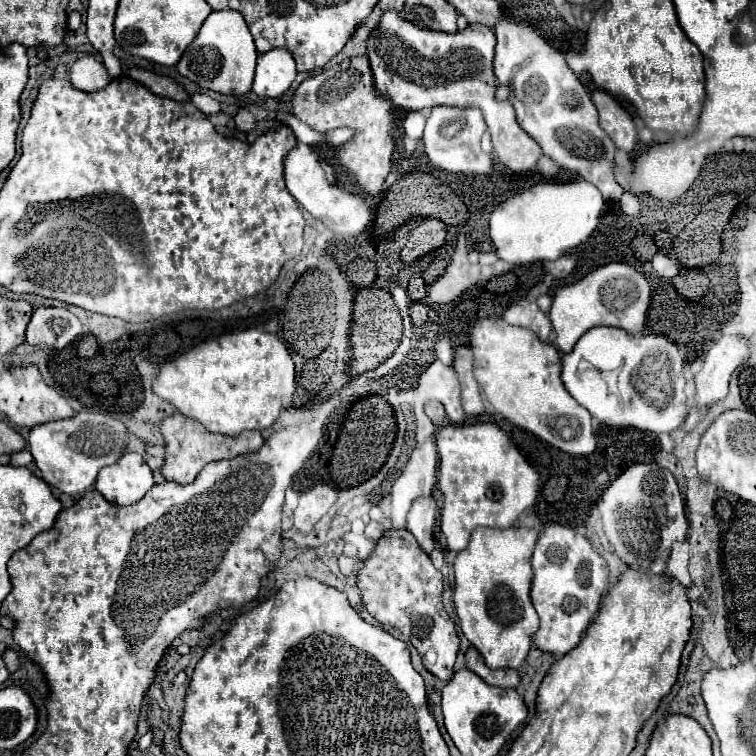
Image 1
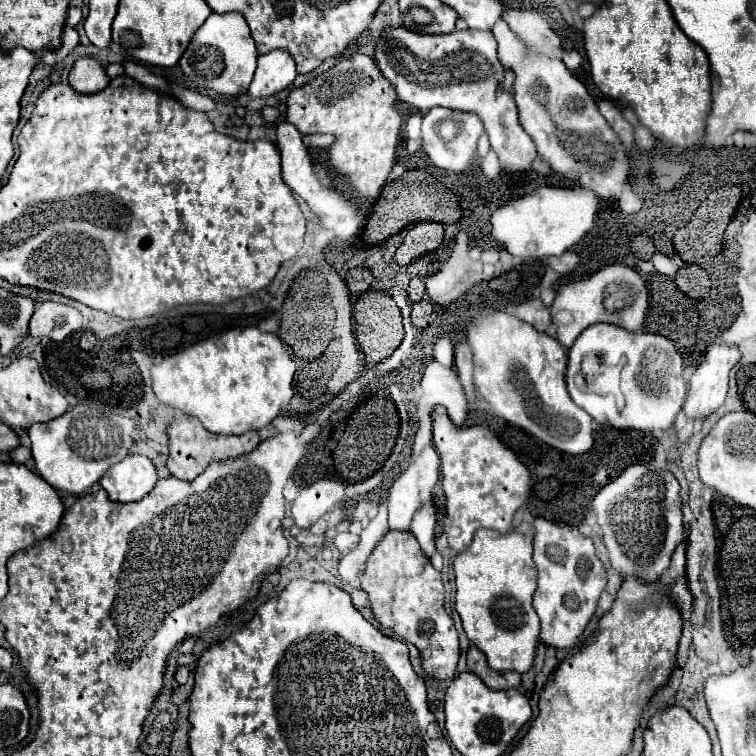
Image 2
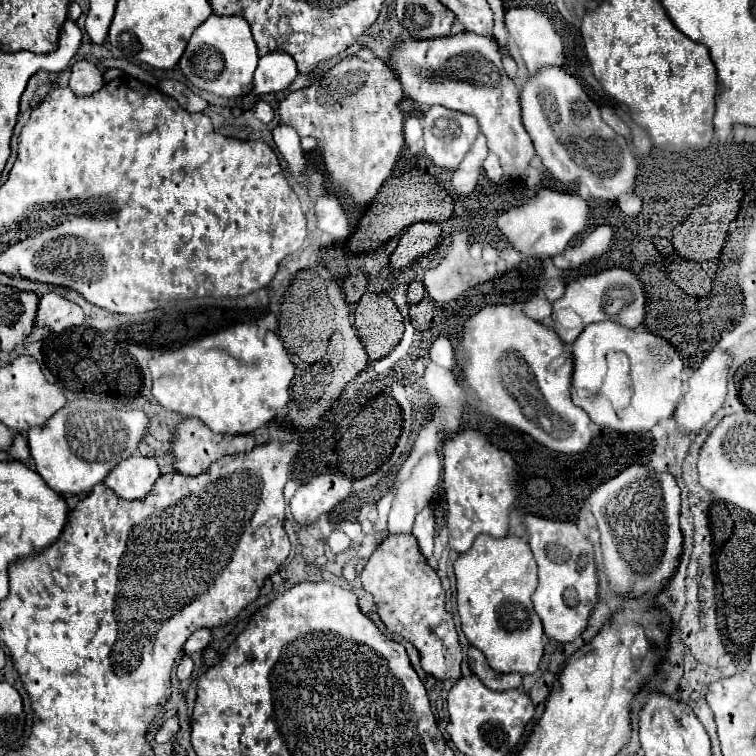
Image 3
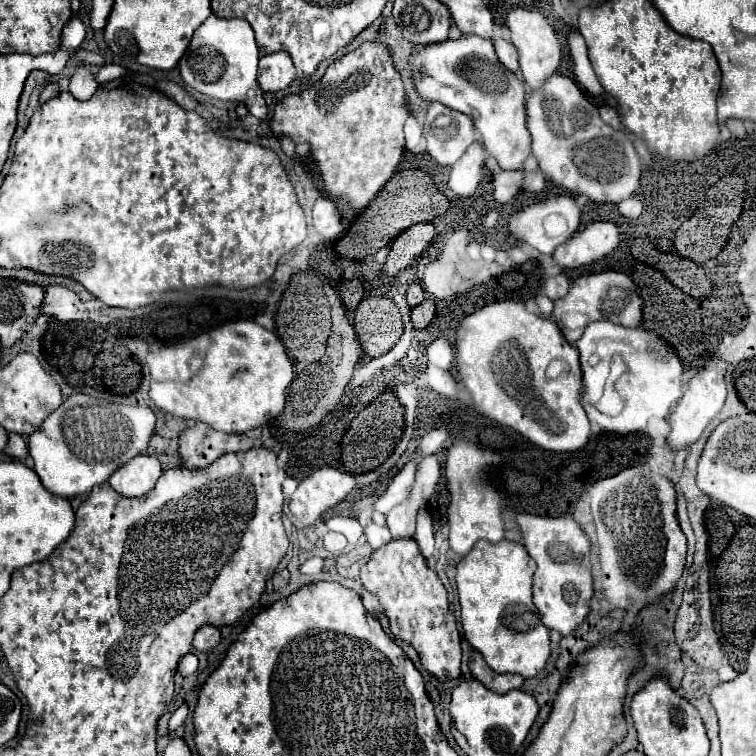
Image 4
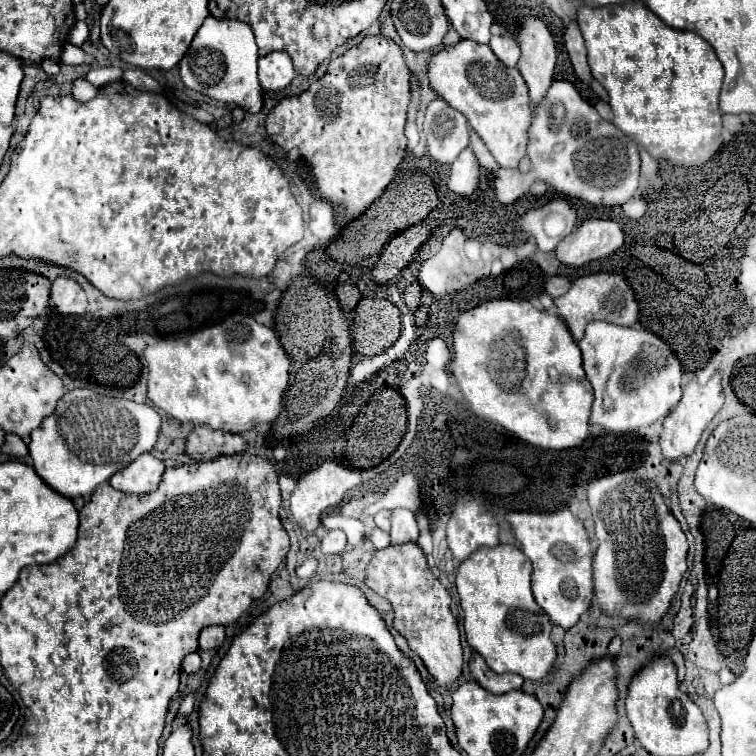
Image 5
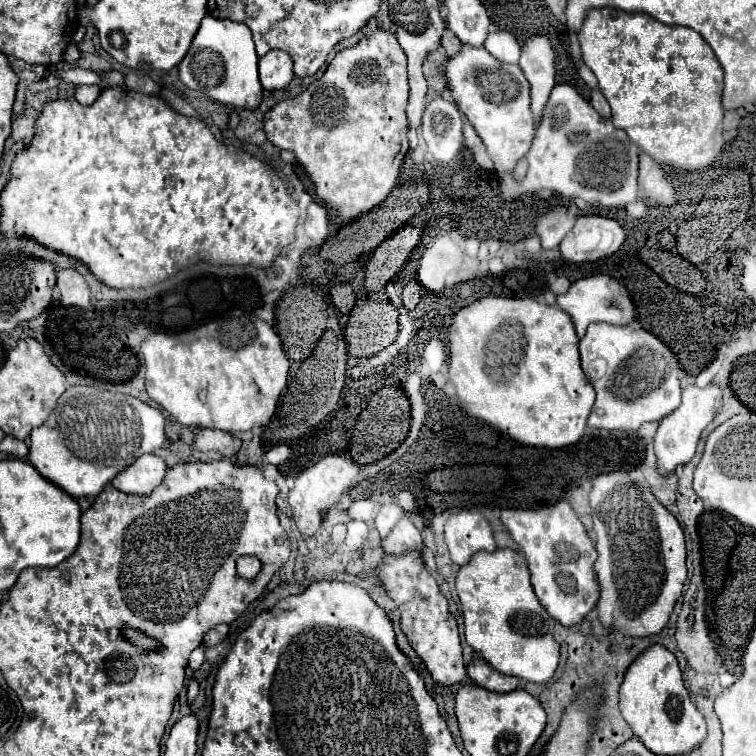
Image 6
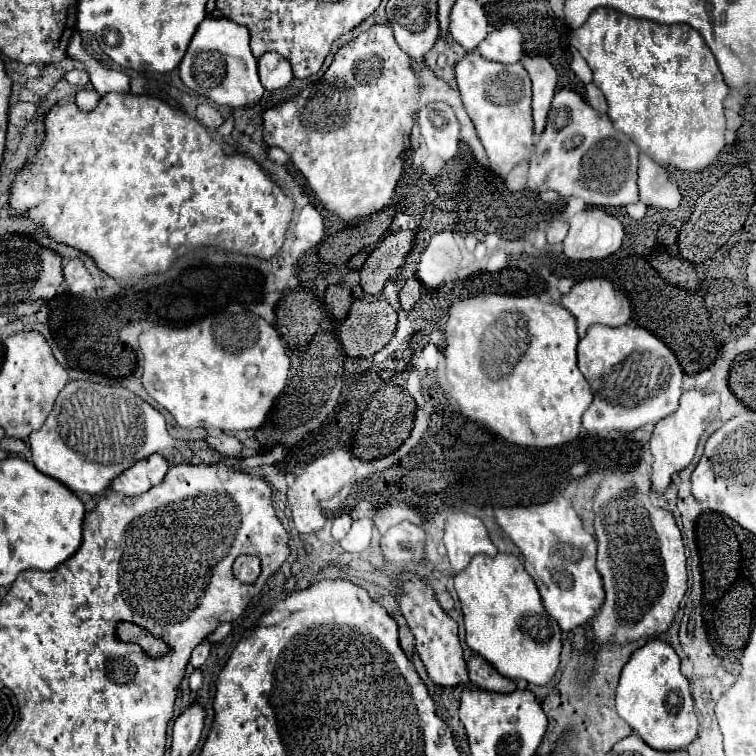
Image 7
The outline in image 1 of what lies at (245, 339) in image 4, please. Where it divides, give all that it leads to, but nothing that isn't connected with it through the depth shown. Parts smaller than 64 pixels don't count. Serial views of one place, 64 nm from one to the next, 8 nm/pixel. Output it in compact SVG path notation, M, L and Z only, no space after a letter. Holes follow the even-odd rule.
M258 328L230 332L202 342L180 358L164 364L154 380L154 392L158 396L174 404L184 416L198 420L206 430L224 436L238 436L244 430L270 428L278 420L280 410L284 408L284 400L292 398L294 390L294 362L286 346L278 340L276 334L268 334Z

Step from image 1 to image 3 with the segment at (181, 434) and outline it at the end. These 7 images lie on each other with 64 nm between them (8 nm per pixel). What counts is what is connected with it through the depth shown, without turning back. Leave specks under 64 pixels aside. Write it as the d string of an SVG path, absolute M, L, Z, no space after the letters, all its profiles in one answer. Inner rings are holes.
M184 418L174 432L174 470L184 476L196 476L198 472L204 472L212 462L216 462L222 456L228 454L240 454L240 452L250 452L256 446L256 440L252 434L246 436L230 436L230 434L214 434L204 422L198 418Z

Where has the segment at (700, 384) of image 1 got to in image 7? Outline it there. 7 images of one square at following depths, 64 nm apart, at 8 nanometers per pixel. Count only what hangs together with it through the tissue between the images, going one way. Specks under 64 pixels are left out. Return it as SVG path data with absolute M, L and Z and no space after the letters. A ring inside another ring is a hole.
M686 390L680 398L680 408L656 424L652 440L650 440L650 450L654 456L650 480L652 480L652 488L656 494L662 494L668 488L672 474L684 470L692 462L698 440L700 440L702 432L706 430L706 426L716 418L718 406L720 406L718 394L702 392L702 390Z

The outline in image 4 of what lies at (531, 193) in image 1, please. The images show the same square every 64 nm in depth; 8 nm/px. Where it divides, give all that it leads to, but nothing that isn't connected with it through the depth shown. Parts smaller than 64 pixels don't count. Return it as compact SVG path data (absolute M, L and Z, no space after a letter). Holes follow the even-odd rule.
M550 196L546 200L530 204L528 208L510 216L508 230L516 240L528 244L530 248L534 248L542 254L554 254L554 250L560 244L564 244L578 230L580 216L582 216L582 210L572 196Z

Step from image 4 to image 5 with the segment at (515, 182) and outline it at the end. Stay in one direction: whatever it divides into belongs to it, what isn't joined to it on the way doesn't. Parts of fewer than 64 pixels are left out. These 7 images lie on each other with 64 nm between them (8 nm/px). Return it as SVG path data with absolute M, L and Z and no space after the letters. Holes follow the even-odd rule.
M554 80L546 96L532 108L532 112L534 118L528 142L532 170L522 174L498 168L494 180L498 202L512 204L516 198L526 194L530 184L536 180L546 182L570 198L580 198L590 204L616 206L634 196L640 176L640 156L636 144L614 124L598 118L596 108L590 106L570 82Z

